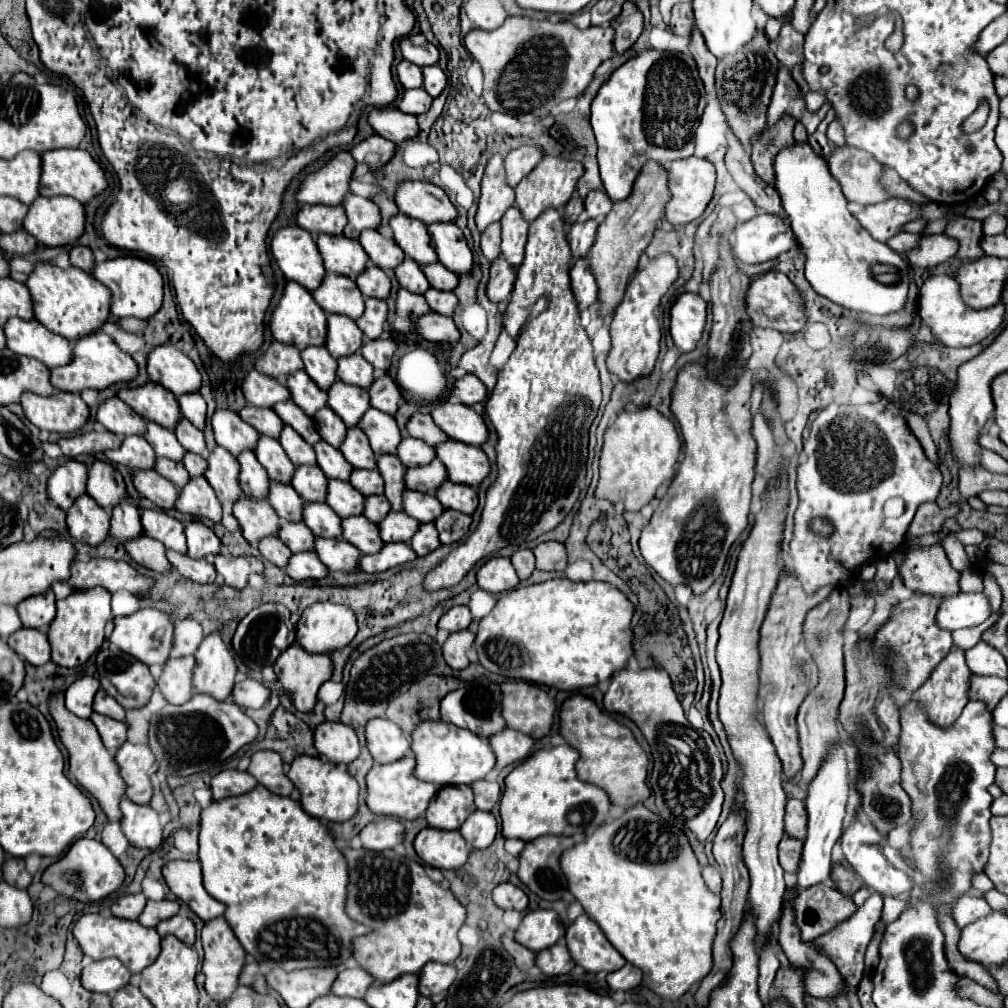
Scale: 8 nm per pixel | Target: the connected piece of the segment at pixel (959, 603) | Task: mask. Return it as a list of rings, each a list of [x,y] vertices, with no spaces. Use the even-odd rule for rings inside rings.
[[[955,594],[941,600],[937,610],[937,626],[943,630],[959,630],[981,624],[989,618],[989,602],[985,594]]]

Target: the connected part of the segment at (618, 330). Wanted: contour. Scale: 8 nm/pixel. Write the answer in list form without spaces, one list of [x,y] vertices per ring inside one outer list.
[[[663,254],[655,260],[649,260],[649,264],[643,270],[639,270],[627,284],[625,296],[617,306],[611,322],[611,350],[607,354],[607,370],[621,382],[631,384],[633,380],[649,376],[653,372],[661,340],[655,308],[659,306],[661,296],[669,290],[675,278],[677,278],[677,262],[673,256]]]

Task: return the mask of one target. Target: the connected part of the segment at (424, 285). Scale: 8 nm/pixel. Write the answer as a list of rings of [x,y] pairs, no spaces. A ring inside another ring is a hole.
[[[405,258],[405,262],[395,268],[395,276],[397,276],[397,282],[401,284],[401,288],[405,288],[413,294],[425,294],[425,290],[431,288],[423,274],[423,268],[417,262],[413,262],[411,258]]]

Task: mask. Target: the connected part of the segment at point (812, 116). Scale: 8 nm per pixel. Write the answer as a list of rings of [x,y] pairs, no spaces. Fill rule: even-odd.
[[[787,66],[779,68],[777,84],[775,84],[775,90],[771,96],[771,104],[767,108],[769,126],[773,126],[783,114],[791,114],[805,126],[808,134],[811,135],[830,109],[831,105],[826,101],[817,112],[808,111],[805,100],[803,100],[803,92],[791,76],[791,68],[787,68]]]

